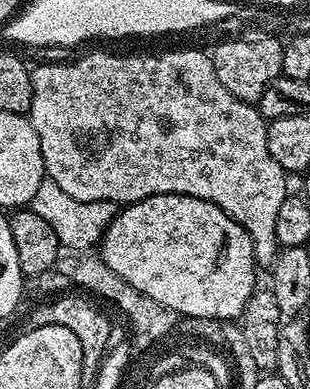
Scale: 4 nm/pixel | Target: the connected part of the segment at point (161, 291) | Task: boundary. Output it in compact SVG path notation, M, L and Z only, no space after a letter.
M156 194L150 198L144 198L142 202L128 203L128 205L118 213L117 217L114 218L108 229L105 230L105 236L99 243L99 257L105 261L107 268L111 268L111 272L123 276L123 280L127 280L127 284L131 284L131 288L135 288L141 291L141 293L151 296L151 300L159 300L159 304L171 308L177 316L186 314L189 318L240 319L244 312L244 306L248 302L248 298L259 286L259 283L257 283L259 263L257 261L257 255L253 252L251 236L235 219L231 216L227 216L227 212L223 212L223 208L219 208L215 204L211 204L202 198L187 196L186 194Z

